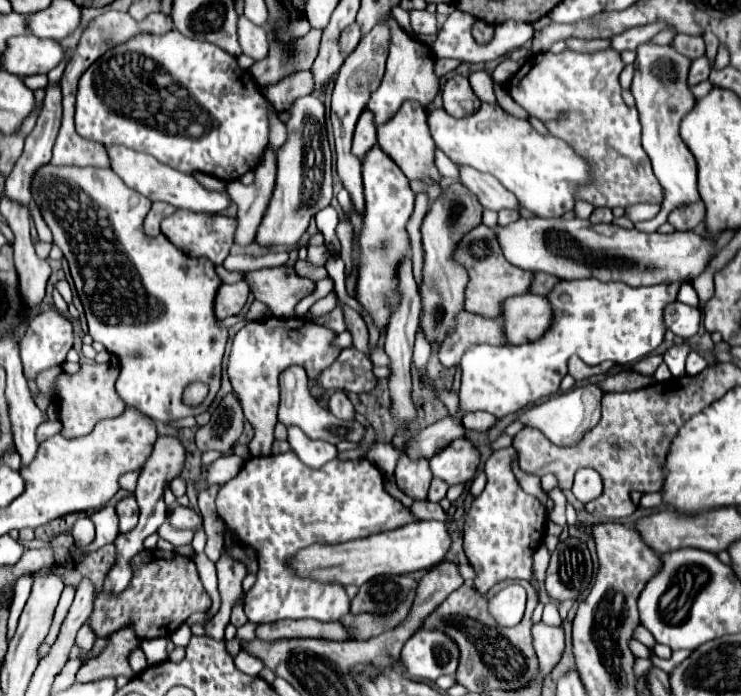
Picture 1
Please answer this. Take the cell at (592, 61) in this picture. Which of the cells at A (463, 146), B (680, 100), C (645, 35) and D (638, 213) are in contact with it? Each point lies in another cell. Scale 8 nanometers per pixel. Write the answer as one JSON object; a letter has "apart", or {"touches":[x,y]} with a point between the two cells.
{"A":{"touches":[577,155]},"B":{"touches":[648,155]},"C":{"touches":[615,50]},"D":{"touches":[643,203]}}

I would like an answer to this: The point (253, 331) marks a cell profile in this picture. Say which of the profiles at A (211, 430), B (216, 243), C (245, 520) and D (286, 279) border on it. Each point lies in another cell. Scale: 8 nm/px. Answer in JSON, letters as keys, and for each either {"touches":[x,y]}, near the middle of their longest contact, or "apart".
{"A":{"touches":[240,405]},"B":"apart","C":{"touches":[261,456]},"D":{"touches":[283,317]}}

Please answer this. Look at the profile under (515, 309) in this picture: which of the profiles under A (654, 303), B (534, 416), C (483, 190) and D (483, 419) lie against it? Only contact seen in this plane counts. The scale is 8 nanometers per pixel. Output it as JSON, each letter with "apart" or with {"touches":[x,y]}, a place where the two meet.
{"A":{"touches":[544,331]},"B":"apart","C":"apart","D":"apart"}

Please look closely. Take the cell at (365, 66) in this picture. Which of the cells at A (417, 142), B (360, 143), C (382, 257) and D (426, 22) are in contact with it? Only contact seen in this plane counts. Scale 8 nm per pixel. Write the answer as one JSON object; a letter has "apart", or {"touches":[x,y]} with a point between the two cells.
{"A":"apart","B":{"touches":[353,134]},"C":{"touches":[363,187]},"D":"apart"}

